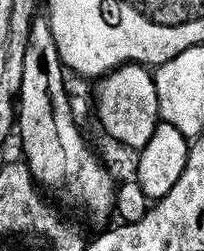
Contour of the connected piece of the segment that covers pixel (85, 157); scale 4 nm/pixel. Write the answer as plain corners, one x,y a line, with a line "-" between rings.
47,18
33,19
18,100
18,135
20,131
20,143
24,146
23,162
28,164
30,173
41,188
61,208
73,207
88,215
89,221
98,227
96,229
104,229
113,222
117,214
118,183
112,180
111,173
88,148
88,143
80,132
81,124
72,112
73,96
68,95
68,83
64,80
64,75
66,76
66,68
58,53
52,27

